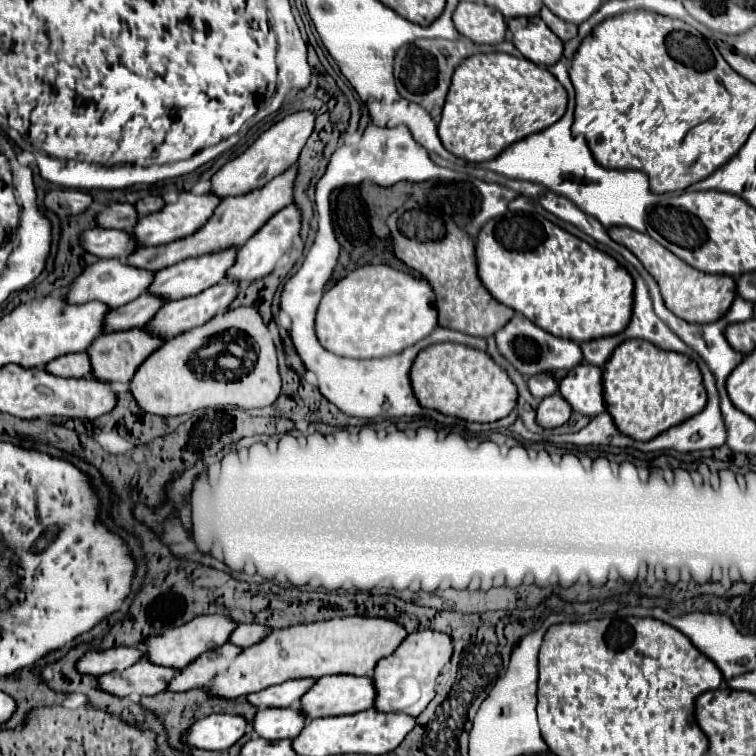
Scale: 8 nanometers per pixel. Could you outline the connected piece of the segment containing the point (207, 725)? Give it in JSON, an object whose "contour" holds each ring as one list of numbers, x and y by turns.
{"contour":[[209,715,199,719,185,735,187,745,195,745,199,749,229,749,235,745,247,729,247,721,241,715]]}

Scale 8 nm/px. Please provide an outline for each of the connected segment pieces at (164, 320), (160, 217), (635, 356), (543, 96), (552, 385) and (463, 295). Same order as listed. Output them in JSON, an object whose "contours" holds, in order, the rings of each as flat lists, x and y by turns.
{"contours":[[[225,279,209,289,205,289,199,295,183,297,177,301,169,301,151,323,147,323,147,329,151,333,157,333,163,339,173,337,175,333,183,333,187,329,193,329,201,323,207,323,213,315,223,313,231,307,239,293,239,281]],[[181,191,179,199,175,203,165,205,161,211,143,215,133,231,133,235,137,237,139,245,147,247,147,245,161,245,161,243,169,243,173,239,181,239,185,235,193,235,193,231,197,231,201,225,205,225,205,221,213,215,215,207,219,205,219,197,211,191,195,195,193,191]],[[627,339,603,367,603,397,617,429,637,441,649,441,667,429,701,413,707,391,695,361,665,351,645,339]],[[477,53,453,73,439,137,453,155,481,163,497,157,511,143,553,125,565,115,565,109,567,91,545,67,507,53]],[[551,373,533,375,533,377,529,377,529,389,533,391,533,395,537,399,545,399,559,391,559,381]],[[453,221,445,223,445,237,431,241,419,241,405,237,397,225,393,223,391,235,395,241,395,255,411,269,419,271,435,289,435,307,439,311,439,325,457,329,467,335,475,337,491,337,499,329,503,329,509,319,515,315,513,309,507,305,501,305,497,299,491,297,491,293,485,289,485,285,479,279,477,273,477,259,475,259,475,241,469,237,467,231,459,229]]]}

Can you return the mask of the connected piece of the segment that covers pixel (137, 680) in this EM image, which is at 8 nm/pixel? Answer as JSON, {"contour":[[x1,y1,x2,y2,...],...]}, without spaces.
{"contour":[[151,661,135,663,125,671,113,671,99,677,101,689,117,697,143,697,167,691,169,683,179,675,175,667,155,665]]}

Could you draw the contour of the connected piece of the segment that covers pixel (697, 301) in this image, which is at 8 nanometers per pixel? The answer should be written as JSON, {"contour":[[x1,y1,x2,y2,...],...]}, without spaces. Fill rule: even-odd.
{"contour":[[611,227,609,237,613,241,625,245,631,253,637,255,637,259,645,265,645,269,657,279,661,295,665,299,665,305,677,317,691,321,691,323,711,323,715,319,721,319,729,311,729,307,733,305,733,301,737,297,737,283,733,277,703,273,703,271,683,263,677,255,669,253,663,245,659,245,649,235,633,231,629,227]]}

